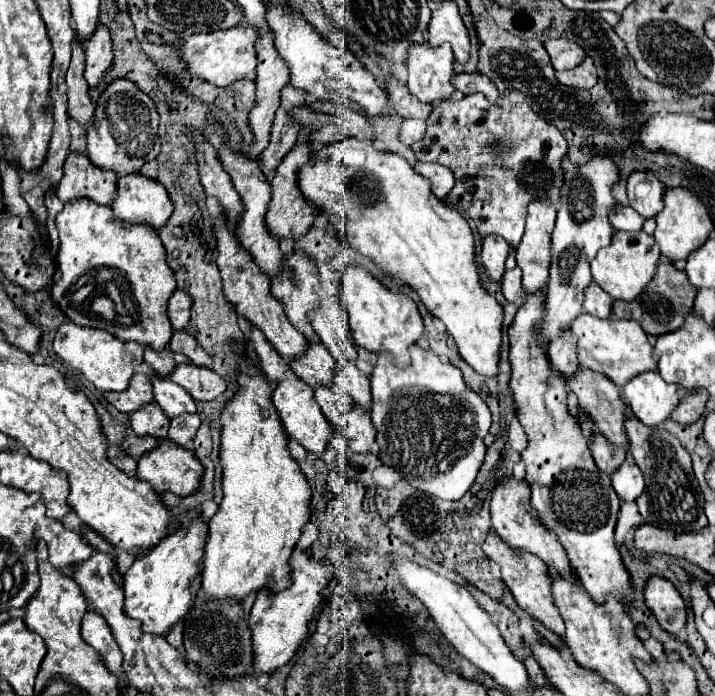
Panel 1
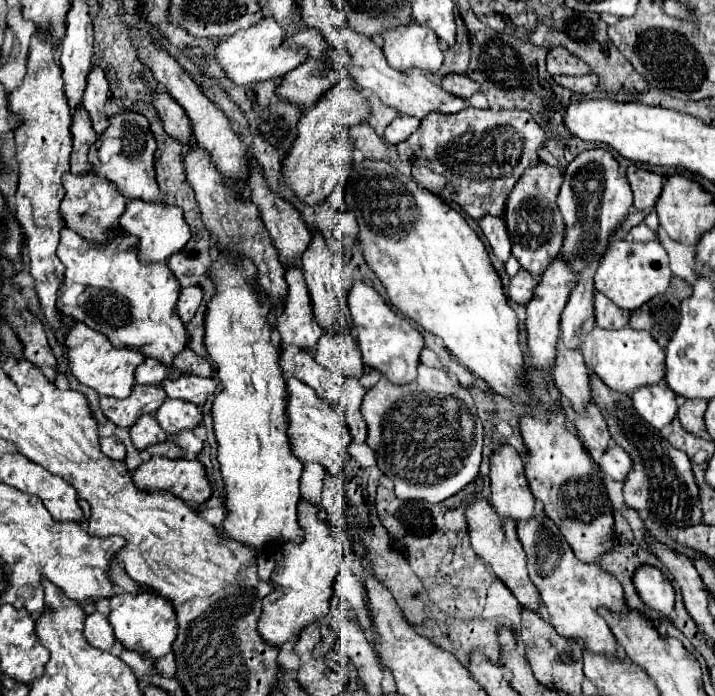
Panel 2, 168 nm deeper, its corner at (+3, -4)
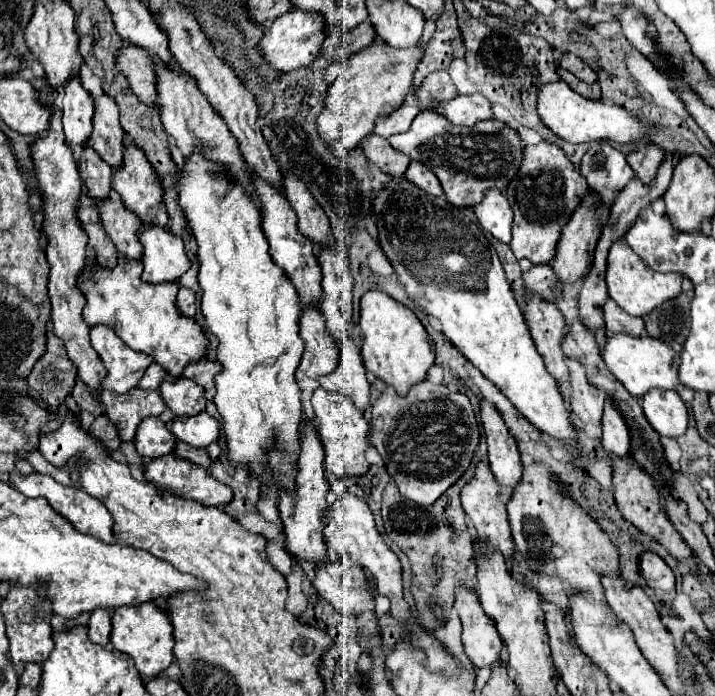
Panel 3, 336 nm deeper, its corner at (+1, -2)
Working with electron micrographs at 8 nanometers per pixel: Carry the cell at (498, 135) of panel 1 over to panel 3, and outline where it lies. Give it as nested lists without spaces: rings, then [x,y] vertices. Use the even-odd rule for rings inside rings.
[[[421,110],[421,114],[417,114],[417,118],[413,120],[411,128],[405,134],[395,134],[393,138],[389,138],[389,144],[395,150],[399,150],[401,154],[409,156],[411,160],[423,162],[439,178],[447,200],[457,208],[473,208],[475,204],[479,204],[483,200],[483,196],[489,188],[505,190],[523,162],[523,148],[525,148],[519,132],[501,120],[495,120],[495,118],[481,120],[471,128],[455,126],[447,118],[437,114],[435,110]]]

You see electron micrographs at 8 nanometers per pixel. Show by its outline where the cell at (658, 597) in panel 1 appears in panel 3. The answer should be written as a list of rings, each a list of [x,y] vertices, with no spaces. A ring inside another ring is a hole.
[[[643,552],[639,556],[639,572],[649,588],[663,592],[675,590],[675,574],[655,552]]]

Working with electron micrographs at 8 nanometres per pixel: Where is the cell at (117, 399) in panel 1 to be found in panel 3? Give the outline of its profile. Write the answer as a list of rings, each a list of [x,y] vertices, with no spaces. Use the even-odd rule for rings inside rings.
[[[133,388],[127,394],[103,390],[101,400],[109,420],[117,426],[121,440],[133,440],[135,430],[143,418],[159,416],[167,408],[159,390],[143,388]]]

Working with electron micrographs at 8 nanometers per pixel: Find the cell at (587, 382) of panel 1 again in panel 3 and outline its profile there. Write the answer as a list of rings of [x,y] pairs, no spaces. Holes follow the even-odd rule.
[[[527,294],[527,316],[525,322],[531,330],[533,342],[539,354],[545,360],[549,374],[561,382],[569,382],[569,368],[565,364],[565,354],[561,350],[563,338],[569,334],[569,324],[561,316],[559,308],[553,302],[537,298],[535,294]]]

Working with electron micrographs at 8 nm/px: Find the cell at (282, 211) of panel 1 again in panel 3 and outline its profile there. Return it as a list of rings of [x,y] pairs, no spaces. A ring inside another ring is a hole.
[[[377,42],[377,46],[369,46],[353,54],[347,60],[347,64],[337,64],[337,77],[327,88],[325,106],[321,114],[315,118],[317,132],[333,156],[345,158],[353,148],[357,148],[363,142],[363,138],[373,134],[373,126],[379,116],[391,114],[399,106],[403,106],[419,58],[421,58],[419,48],[389,50],[389,46]],[[389,62],[397,62],[397,66],[393,70],[385,70]]]

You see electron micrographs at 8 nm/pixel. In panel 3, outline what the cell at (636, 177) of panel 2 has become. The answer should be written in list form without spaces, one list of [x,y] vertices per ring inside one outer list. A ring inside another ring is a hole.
[[[653,144],[641,146],[639,150],[627,156],[627,164],[633,168],[637,178],[645,182],[645,186],[649,186],[655,180],[661,162],[663,162],[663,152],[659,150],[659,146],[653,146]]]

